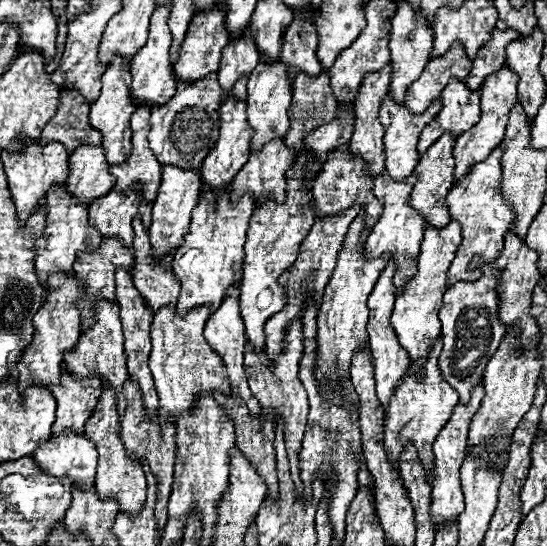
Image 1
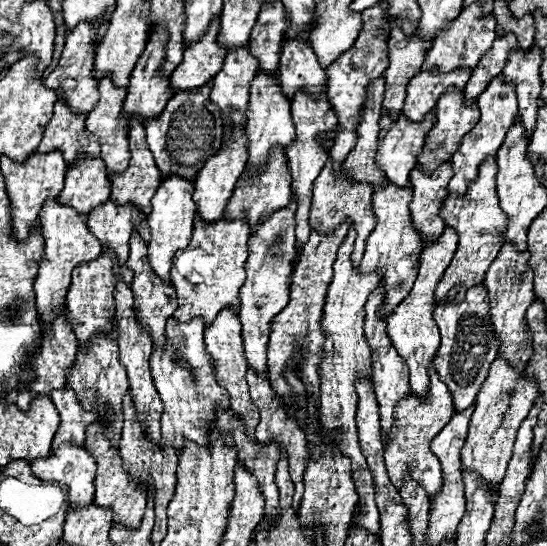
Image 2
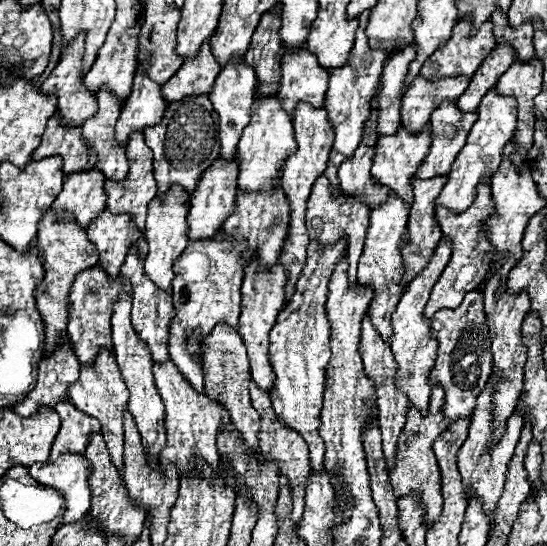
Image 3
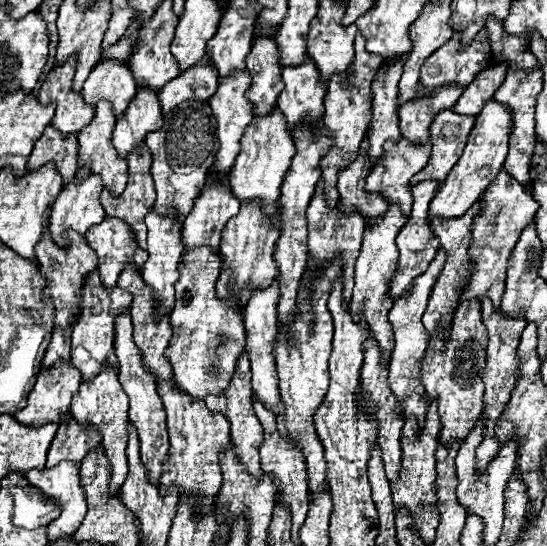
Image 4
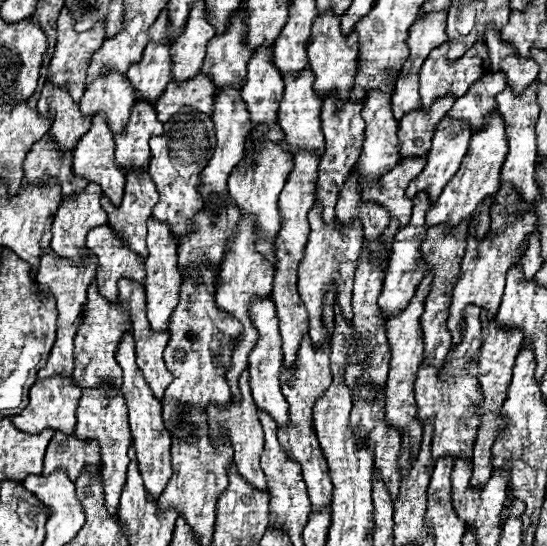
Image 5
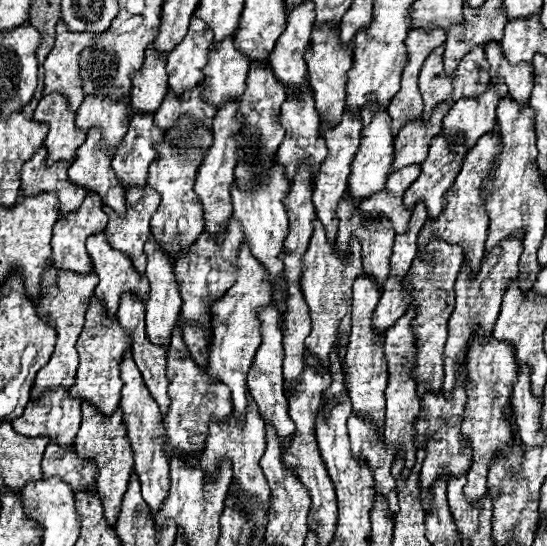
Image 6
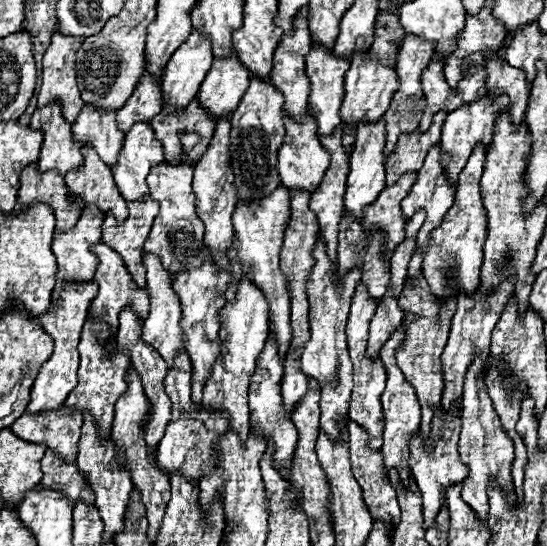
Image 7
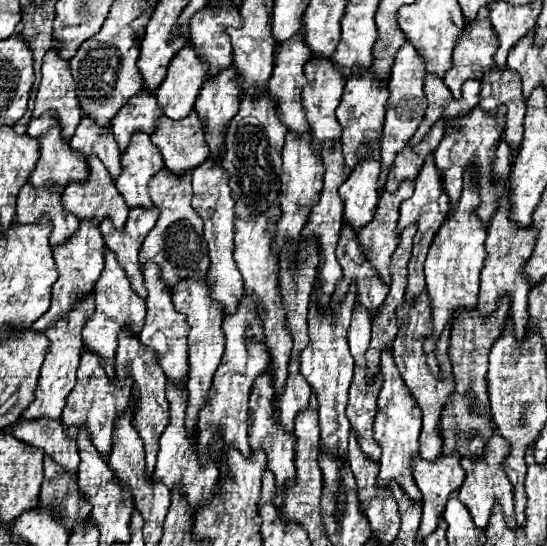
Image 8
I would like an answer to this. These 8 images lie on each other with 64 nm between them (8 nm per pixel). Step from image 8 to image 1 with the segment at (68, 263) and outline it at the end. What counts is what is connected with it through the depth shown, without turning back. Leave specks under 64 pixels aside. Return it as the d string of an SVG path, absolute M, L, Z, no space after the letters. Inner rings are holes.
M78 146L70 154L70 176L66 180L66 186L68 186L68 192L72 192L72 196L76 196L80 202L90 204L96 198L106 196L114 184L116 184L116 178L108 172L108 162L102 146Z

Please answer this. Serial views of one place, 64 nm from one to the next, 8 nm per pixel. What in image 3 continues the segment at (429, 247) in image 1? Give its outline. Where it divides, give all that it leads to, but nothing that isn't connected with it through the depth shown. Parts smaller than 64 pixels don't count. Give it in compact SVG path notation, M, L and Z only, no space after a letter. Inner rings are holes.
M442 238L440 244L434 248L434 254L430 256L430 262L426 264L426 268L420 272L420 276L416 276L408 290L404 292L404 296L398 302L396 312L392 314L392 336L390 336L390 346L394 352L394 358L398 362L398 386L402 392L408 394L410 404L414 404L416 408L420 408L420 412L428 410L428 400L430 400L430 384L428 384L428 372L430 366L434 364L436 358L436 350L438 350L438 340L432 336L432 322L424 316L424 308L430 300L430 292L436 284L436 280L440 278L442 270L446 268L448 260L452 254L452 242L448 238Z

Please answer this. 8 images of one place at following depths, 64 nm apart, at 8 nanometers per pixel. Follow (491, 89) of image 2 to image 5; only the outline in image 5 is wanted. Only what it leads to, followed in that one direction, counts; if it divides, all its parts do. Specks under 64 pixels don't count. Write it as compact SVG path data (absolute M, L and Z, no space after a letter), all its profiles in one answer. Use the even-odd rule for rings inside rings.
M498 110L490 112L488 118L484 120L484 126L472 134L468 152L460 164L460 170L452 176L452 180L444 186L444 192L440 198L428 208L426 212L426 228L436 226L436 224L460 224L462 218L470 218L470 222L478 223L478 238L486 234L490 228L490 206L491 204L482 203L486 196L492 196L498 190L500 184L500 168L502 162L506 160L508 154L508 144L506 144L506 128L504 128L504 118ZM481 204L481 217L475 218L476 208Z

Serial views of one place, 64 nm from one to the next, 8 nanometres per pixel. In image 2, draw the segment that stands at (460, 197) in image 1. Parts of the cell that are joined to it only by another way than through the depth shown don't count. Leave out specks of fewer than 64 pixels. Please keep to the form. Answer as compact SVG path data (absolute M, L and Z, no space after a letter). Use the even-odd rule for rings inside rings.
M490 156L488 160L484 160L484 164L480 164L478 176L474 182L468 184L466 194L452 194L444 200L442 218L446 220L446 226L452 226L458 232L460 240L458 240L458 250L454 254L454 260L446 268L436 288L438 304L456 284L462 284L462 288L468 288L468 286L476 286L484 282L486 270L490 268L492 260L496 258L496 254L500 252L504 244L502 236L508 226L508 216L500 208L500 200L496 194L496 174L498 174L498 164L496 164L496 158Z

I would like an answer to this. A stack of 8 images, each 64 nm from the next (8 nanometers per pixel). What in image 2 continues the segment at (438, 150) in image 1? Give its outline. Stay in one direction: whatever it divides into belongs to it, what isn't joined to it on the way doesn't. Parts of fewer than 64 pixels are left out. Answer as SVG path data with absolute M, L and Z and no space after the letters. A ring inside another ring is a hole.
M444 162L442 166L438 166L428 174L422 172L420 166L416 166L410 172L410 182L414 188L410 210L412 210L414 226L420 232L424 244L434 240L446 228L444 218L440 216L440 210L448 196L446 188L452 176L454 176L454 170L450 162Z

